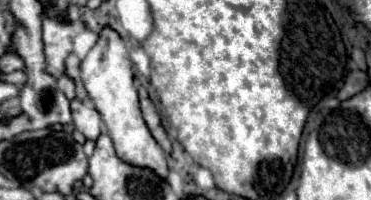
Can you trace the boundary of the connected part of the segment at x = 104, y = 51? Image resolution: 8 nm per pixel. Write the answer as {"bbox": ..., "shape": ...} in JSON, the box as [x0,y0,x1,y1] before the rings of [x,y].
{"bbox":[81,27,167,177],"shape":[[[103,27],[99,33],[99,39],[95,47],[87,53],[87,57],[81,61],[81,81],[89,93],[89,97],[95,103],[95,109],[99,111],[105,129],[109,137],[113,139],[117,155],[137,167],[149,167],[159,177],[167,177],[167,161],[165,153],[149,133],[137,99],[137,89],[133,85],[133,63],[129,59],[129,51],[125,47],[125,41],[117,31],[111,27]]]}

